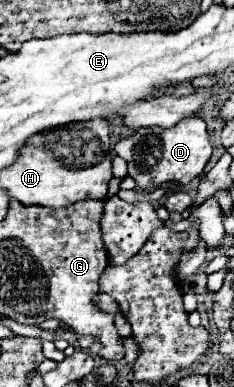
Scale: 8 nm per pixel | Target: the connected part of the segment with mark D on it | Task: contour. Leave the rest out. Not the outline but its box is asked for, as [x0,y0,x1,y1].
[114,117,212,189]

